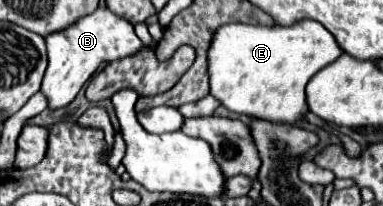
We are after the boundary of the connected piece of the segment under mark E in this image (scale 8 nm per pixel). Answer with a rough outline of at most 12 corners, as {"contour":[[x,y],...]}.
{"contour":[[314,20],[226,24],[208,52],[230,112],[296,124],[342,56]]}

